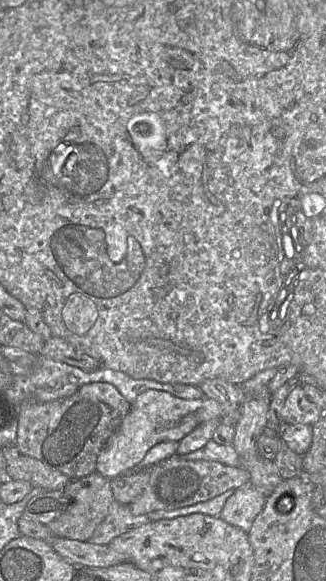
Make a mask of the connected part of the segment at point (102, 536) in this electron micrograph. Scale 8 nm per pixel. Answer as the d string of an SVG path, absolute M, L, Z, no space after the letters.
M113 500L108 514L87 542L108 545L114 538L149 522L151 521L147 515L135 516L130 512L128 505Z

